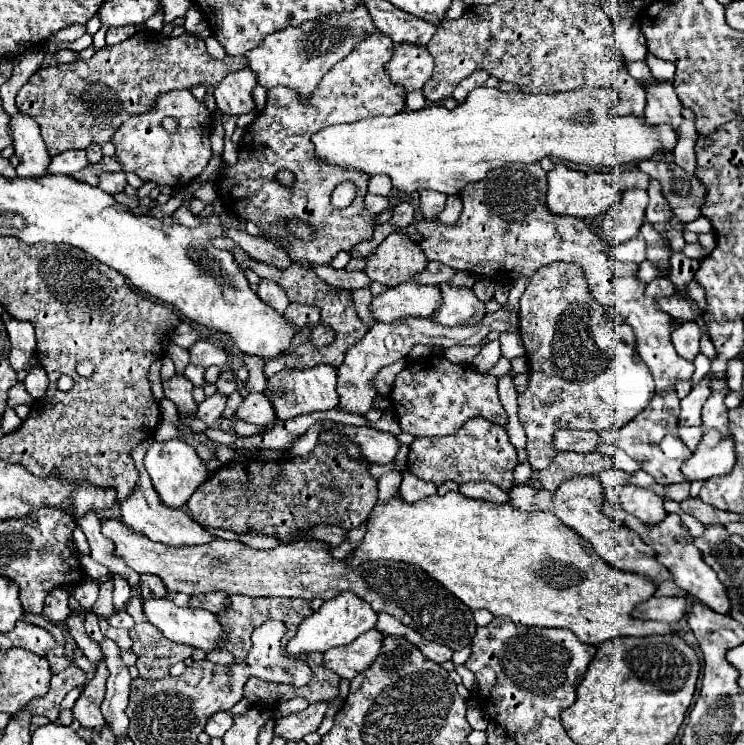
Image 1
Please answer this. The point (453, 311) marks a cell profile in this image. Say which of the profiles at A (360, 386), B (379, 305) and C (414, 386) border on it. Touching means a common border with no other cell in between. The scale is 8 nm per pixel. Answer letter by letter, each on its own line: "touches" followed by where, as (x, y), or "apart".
A: touches (458, 325)
B: touches (440, 303)
C: apart

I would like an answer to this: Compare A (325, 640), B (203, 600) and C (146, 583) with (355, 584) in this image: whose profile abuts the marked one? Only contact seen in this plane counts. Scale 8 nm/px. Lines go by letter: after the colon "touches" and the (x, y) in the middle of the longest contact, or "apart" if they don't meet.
A: touches (355, 595)
B: touches (211, 592)
C: touches (158, 576)

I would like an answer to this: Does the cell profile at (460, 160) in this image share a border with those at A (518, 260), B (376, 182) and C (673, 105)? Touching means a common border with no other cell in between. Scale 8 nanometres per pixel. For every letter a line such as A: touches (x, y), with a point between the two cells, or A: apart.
A: touches (497, 167)
B: touches (387, 177)
C: touches (661, 124)

